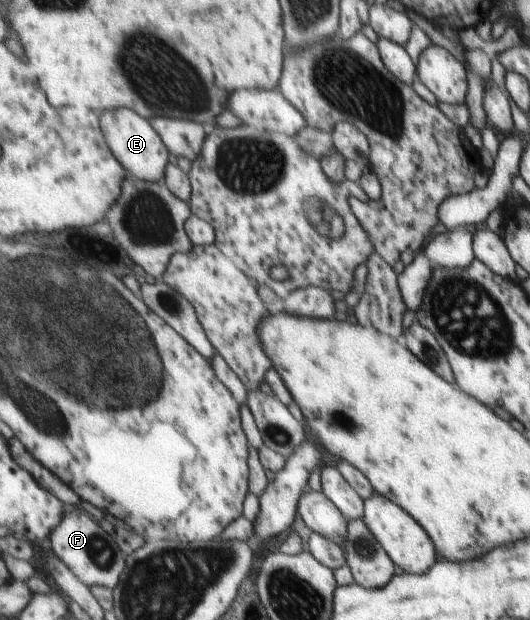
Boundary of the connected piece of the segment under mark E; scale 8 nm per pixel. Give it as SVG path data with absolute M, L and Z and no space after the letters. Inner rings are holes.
M131 109L107 110L101 115L105 137L115 157L124 165L130 177L144 182L163 182L169 163L169 150L160 133L141 114Z

